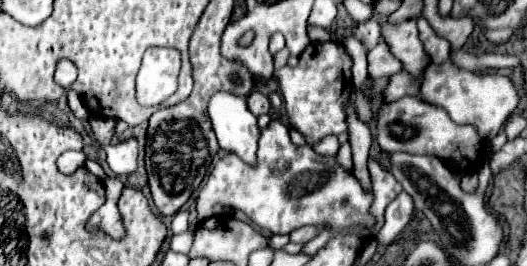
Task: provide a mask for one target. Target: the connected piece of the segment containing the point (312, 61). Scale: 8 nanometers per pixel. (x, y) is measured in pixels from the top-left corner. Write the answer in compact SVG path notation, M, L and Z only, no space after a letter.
M339 42L309 44L309 50L301 54L297 68L275 70L275 78L281 88L289 122L295 130L303 132L307 144L313 146L323 136L347 132L343 104L351 96L351 56Z

